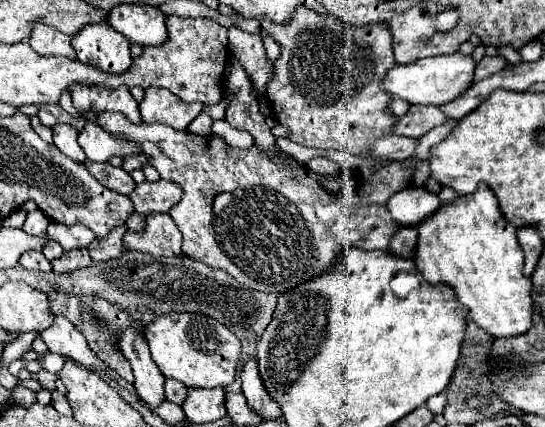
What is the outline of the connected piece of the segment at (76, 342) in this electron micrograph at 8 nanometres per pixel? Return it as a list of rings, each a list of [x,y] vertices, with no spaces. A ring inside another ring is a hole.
[[[55,317],[53,325],[41,331],[41,337],[47,343],[47,347],[49,347],[51,353],[59,353],[63,357],[71,357],[71,359],[79,361],[85,367],[99,369],[101,373],[111,373],[111,377],[115,381],[119,381],[123,387],[127,387],[131,393],[135,393],[135,387],[131,383],[127,383],[119,375],[115,375],[115,371],[107,369],[107,365],[89,349],[85,337],[75,329],[75,325],[69,319]]]

